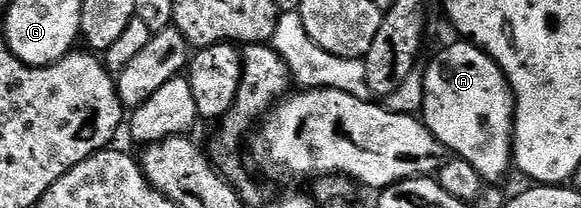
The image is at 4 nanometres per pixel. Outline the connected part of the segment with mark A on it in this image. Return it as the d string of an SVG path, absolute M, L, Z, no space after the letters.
M456 40L456 43L441 56L440 62L436 62L429 68L428 74L423 75L424 79L424 105L422 107L422 121L424 125L430 128L430 132L436 137L443 146L446 147L455 157L464 158L470 164L474 164L474 168L478 168L478 172L484 177L485 183L496 184L501 180L500 177L514 166L514 135L516 133L516 100L512 97L512 89L508 86L508 77L502 72L502 68L494 59L480 49L478 46L473 46L467 40Z

